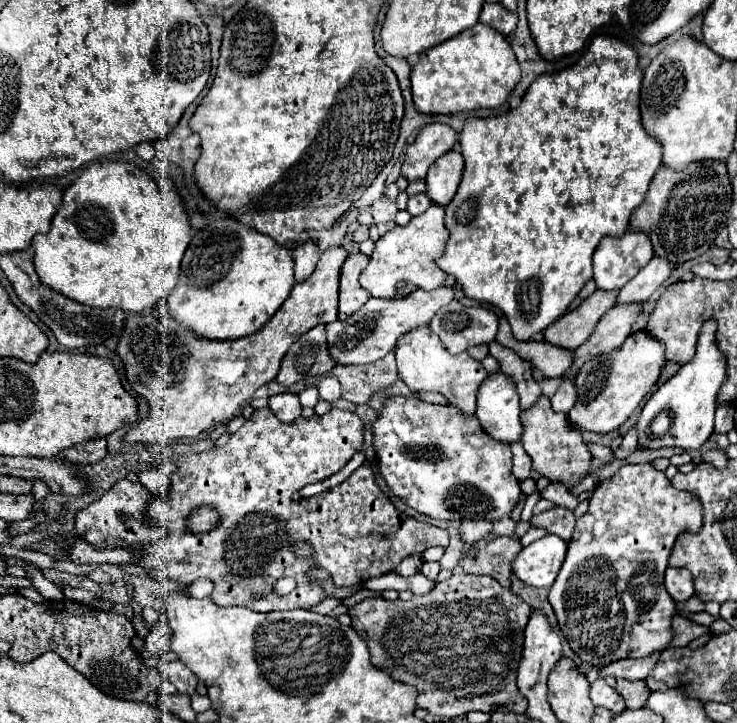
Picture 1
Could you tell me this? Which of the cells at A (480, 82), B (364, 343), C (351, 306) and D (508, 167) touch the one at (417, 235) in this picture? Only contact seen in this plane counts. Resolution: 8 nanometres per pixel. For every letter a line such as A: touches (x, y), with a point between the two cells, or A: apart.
A: apart
B: touches (429, 290)
C: touches (359, 276)
D: touches (445, 244)

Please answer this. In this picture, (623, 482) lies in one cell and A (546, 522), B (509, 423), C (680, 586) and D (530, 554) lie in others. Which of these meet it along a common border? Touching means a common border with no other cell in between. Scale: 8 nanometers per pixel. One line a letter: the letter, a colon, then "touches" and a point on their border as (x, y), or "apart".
A: touches (573, 530)
B: apart
C: touches (665, 586)
D: touches (562, 564)

